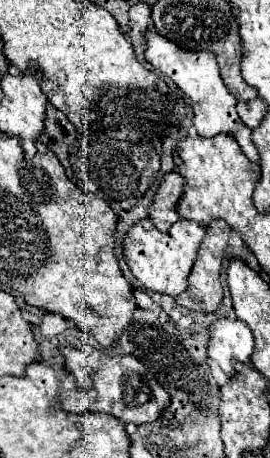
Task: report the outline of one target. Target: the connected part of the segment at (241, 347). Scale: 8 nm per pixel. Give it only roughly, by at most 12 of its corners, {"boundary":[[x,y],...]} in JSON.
{"boundary":[[234,317],[210,327],[210,359],[232,379],[254,339]]}

